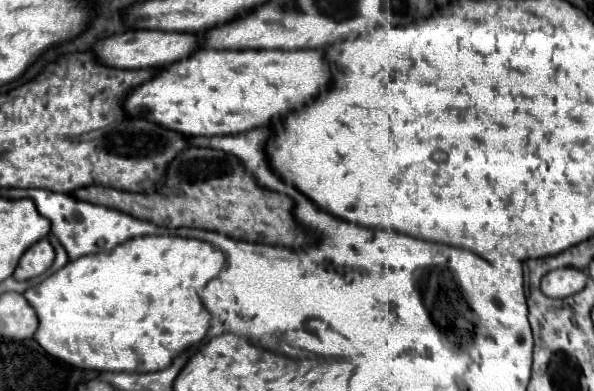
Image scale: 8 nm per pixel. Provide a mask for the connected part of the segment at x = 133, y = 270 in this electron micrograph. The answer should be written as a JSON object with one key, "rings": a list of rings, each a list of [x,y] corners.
{"rings":[[[148,235],[118,245],[110,255],[84,255],[64,265],[64,269],[46,277],[40,285],[30,287],[24,297],[34,305],[40,325],[36,341],[54,357],[80,369],[96,371],[160,371],[186,347],[200,343],[210,329],[210,313],[202,305],[198,291],[226,265],[224,253],[204,241]]]}

